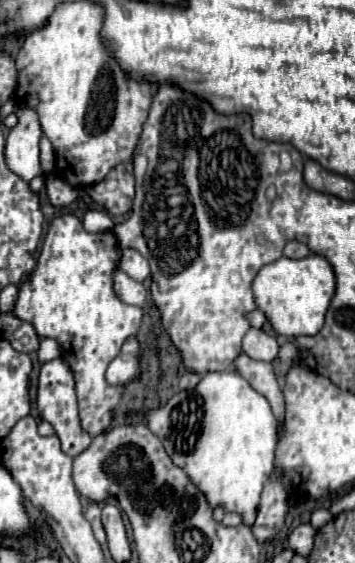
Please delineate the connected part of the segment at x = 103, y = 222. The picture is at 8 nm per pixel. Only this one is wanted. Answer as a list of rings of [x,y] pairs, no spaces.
[[[97,209],[87,211],[87,215],[83,219],[83,225],[89,233],[101,233],[101,231],[111,231],[113,229],[113,221],[111,221],[109,213],[97,211]]]

